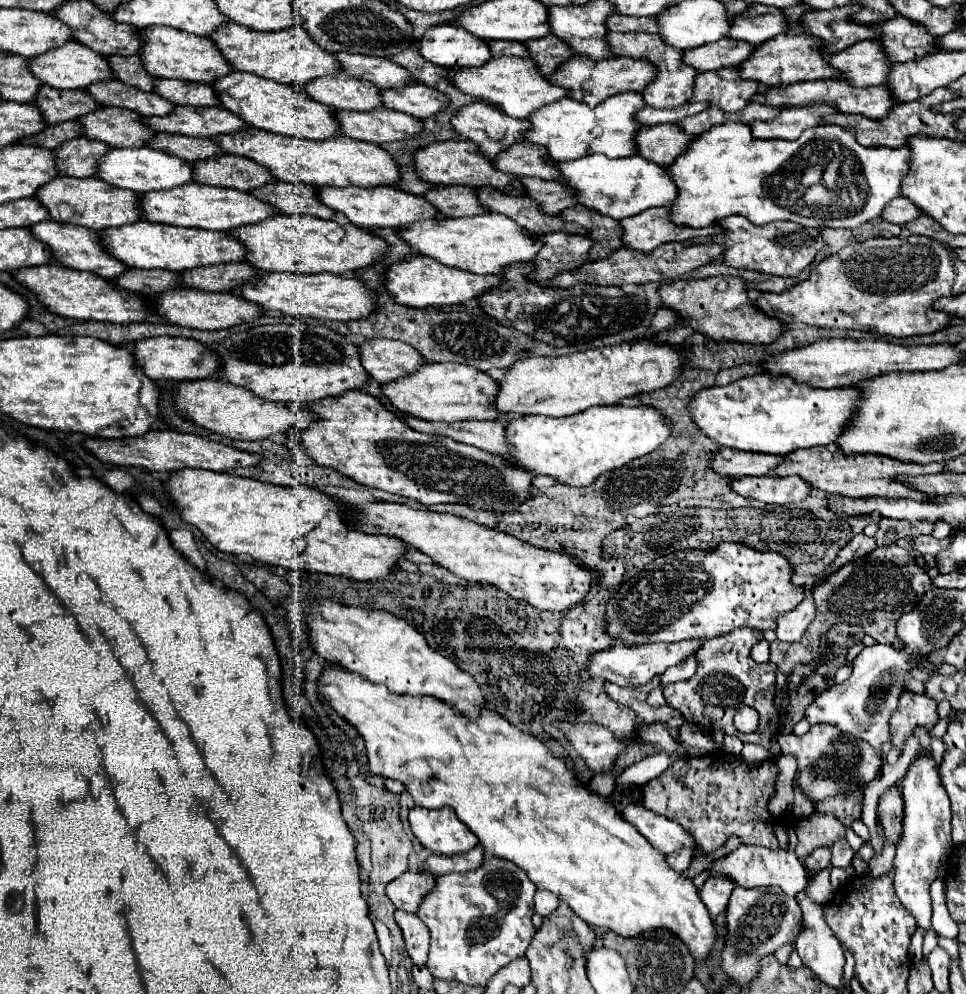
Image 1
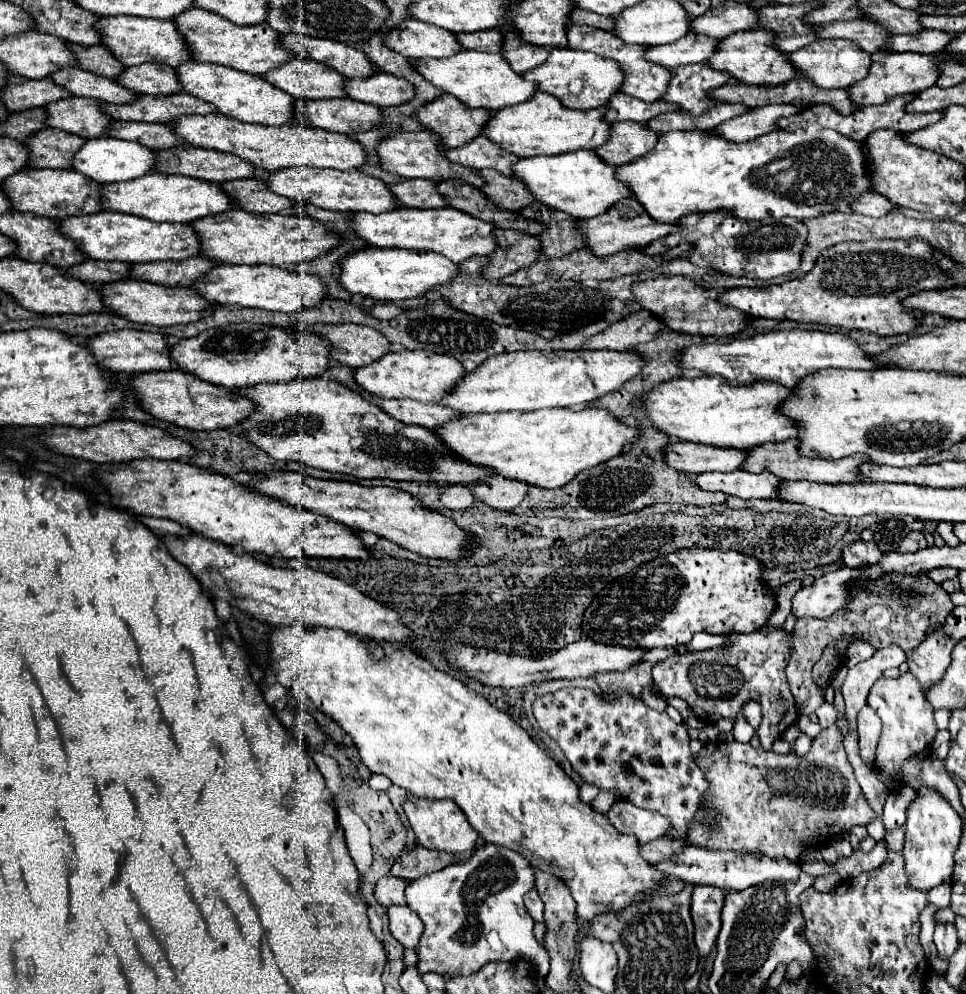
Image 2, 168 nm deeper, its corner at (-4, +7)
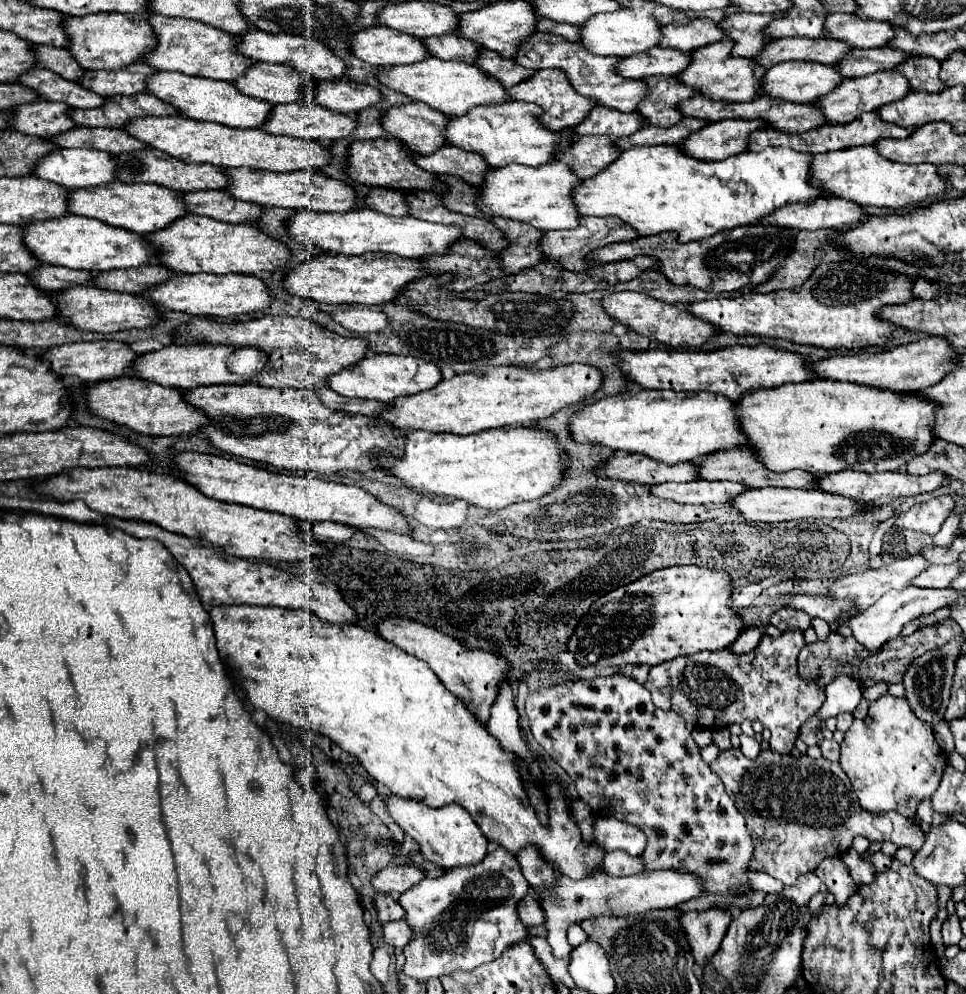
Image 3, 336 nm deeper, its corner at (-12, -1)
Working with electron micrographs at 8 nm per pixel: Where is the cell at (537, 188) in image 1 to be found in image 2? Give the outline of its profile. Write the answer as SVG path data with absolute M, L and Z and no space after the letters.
M484 169L478 173L486 179L486 185L482 191L488 197L492 197L492 201L500 203L500 207L508 211L516 211L516 209L524 209L534 201L534 195L528 191L524 181L516 177L504 177L496 169Z

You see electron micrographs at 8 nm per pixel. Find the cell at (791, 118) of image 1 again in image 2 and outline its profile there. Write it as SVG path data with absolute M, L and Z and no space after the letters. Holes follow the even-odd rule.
M766 105L766 107L756 107L750 109L748 113L734 117L730 121L720 123L720 127L716 127L714 131L724 135L726 139L732 141L752 141L754 137L760 137L764 133L770 131L778 131L780 127L776 127L776 119L778 117L788 117L794 113L792 105ZM786 109L786 111L782 111Z

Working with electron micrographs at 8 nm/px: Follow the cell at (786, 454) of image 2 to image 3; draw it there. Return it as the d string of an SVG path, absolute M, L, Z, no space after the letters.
M732 449L732 451L716 451L708 457L700 459L700 477L704 481L736 481L748 487L796 487L796 489L816 489L816 477L806 471L786 471L774 473L768 471L750 449Z

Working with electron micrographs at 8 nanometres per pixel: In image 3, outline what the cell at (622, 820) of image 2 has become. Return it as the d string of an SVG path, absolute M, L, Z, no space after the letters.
M596 817L592 843L604 851L622 849L628 855L640 855L644 851L646 837L638 827L632 827L624 821L616 821L616 819L608 819L608 817Z

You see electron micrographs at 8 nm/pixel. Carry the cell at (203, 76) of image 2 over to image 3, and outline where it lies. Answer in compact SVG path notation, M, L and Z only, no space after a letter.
M158 71L146 81L146 91L152 93L154 97L160 97L160 101L176 107L176 111L182 117L196 119L196 121L212 121L228 127L238 127L238 129L254 129L256 125L260 127L264 119L270 115L270 105L260 99L246 97L236 91L234 85L228 81L214 81L214 79L200 79L200 77L190 77L182 73L168 73L168 71Z

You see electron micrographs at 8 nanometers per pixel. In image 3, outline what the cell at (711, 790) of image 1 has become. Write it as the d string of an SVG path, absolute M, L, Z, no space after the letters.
M728 749L720 751L710 767L726 785L726 793L744 815L754 839L756 849L750 869L764 871L784 885L794 885L800 875L814 871L826 857L848 851L856 835L868 841L892 841L898 847L908 847L912 853L924 845L926 833L918 823L912 823L896 811L864 811L840 763L828 759L816 761L808 755L794 759L792 755L778 755L770 749L760 751L756 759L748 759L740 749Z

